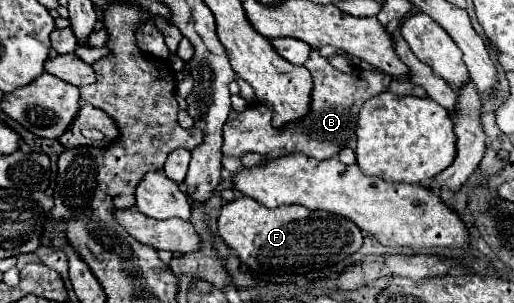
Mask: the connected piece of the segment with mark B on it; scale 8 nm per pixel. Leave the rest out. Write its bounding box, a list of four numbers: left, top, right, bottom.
[221,49,391,159]

